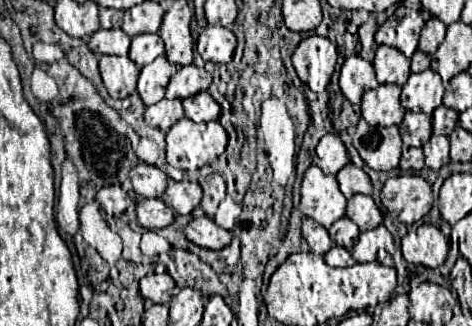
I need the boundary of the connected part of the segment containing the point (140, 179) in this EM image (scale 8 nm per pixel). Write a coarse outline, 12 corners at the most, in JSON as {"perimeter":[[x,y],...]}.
{"perimeter":[[146,163],[130,171],[138,197],[162,197],[164,171]]}

